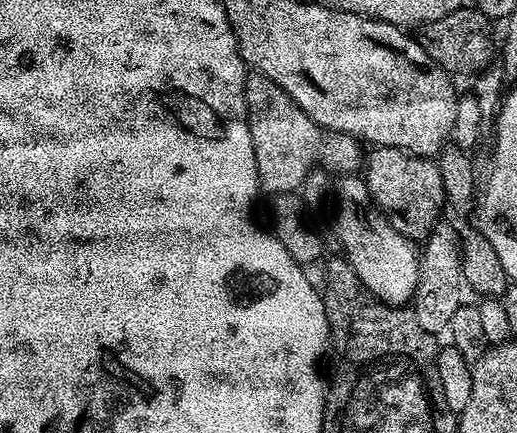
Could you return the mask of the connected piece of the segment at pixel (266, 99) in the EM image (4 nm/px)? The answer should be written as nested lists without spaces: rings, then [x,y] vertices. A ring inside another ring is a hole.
[[[257,71],[251,72],[246,79],[246,118],[252,135],[252,151],[256,155],[258,183],[265,192],[267,189],[267,194],[301,190],[305,177],[315,167],[321,167],[334,175],[350,175],[357,170],[354,169],[357,165],[359,168],[363,164],[364,149],[358,138],[318,126],[279,85]]]

